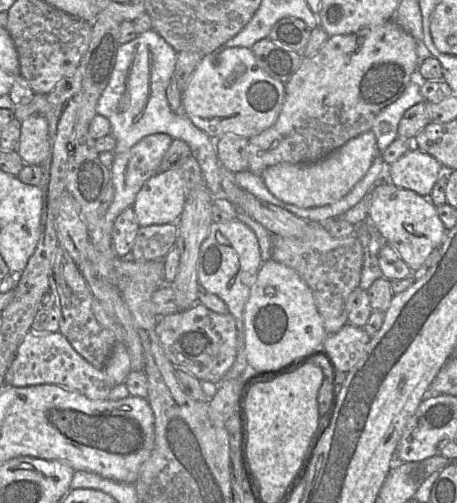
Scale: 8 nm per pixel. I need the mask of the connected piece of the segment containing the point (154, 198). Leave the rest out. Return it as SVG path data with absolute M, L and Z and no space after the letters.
M180 168L159 171L148 179L136 195L132 208L140 227L176 223L187 199Z

